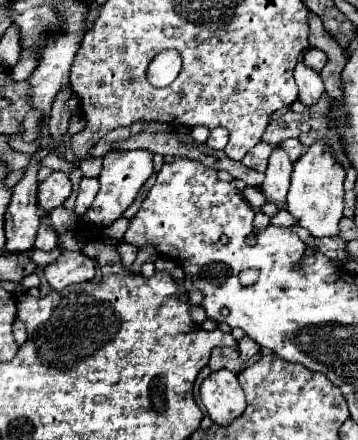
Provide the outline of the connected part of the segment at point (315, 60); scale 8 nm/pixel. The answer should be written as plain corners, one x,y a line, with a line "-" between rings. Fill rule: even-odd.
311,48
307,54
305,54
305,62
309,68
313,70
321,70
325,64
327,64
327,54
323,50
317,50
317,48

